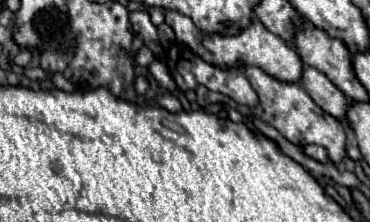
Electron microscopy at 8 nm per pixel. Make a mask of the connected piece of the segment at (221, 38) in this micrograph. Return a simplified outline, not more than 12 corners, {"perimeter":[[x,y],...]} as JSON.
{"perimeter":[[253,19],[235,35],[203,33],[217,67],[241,61],[287,83],[301,59]]}

